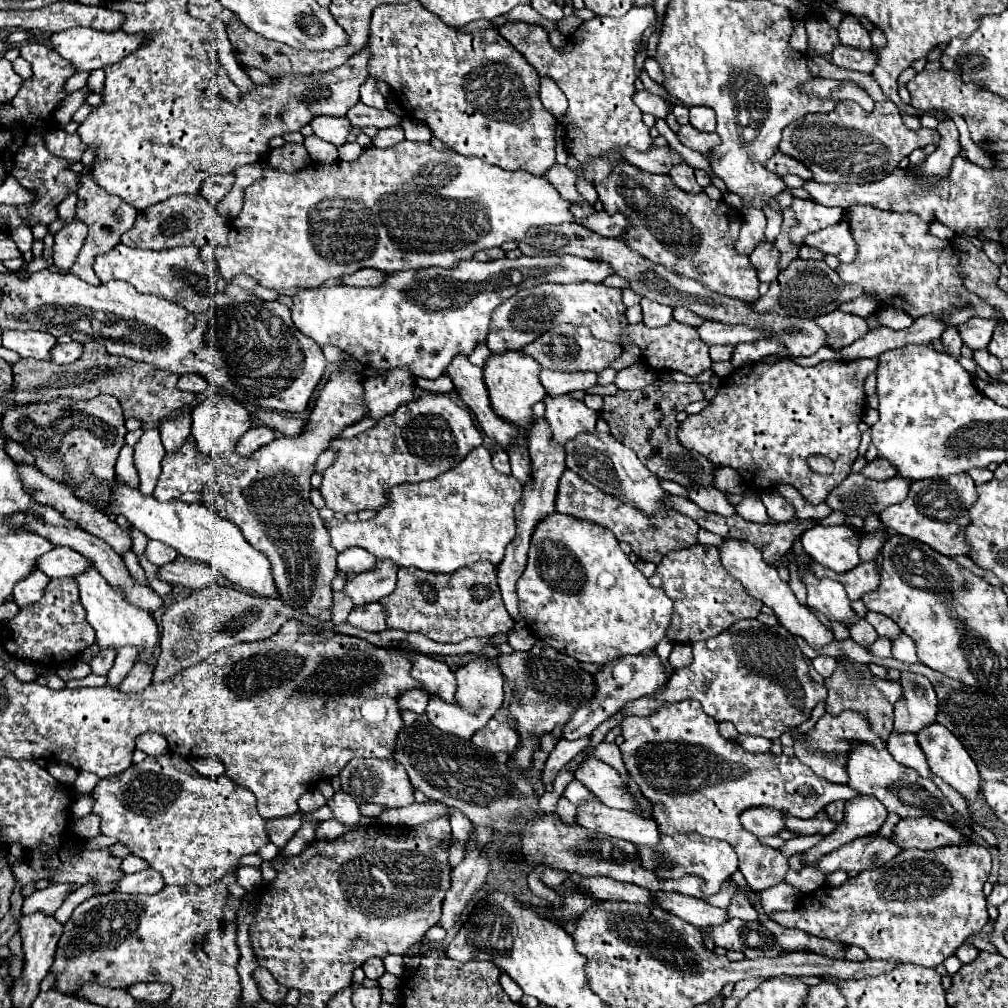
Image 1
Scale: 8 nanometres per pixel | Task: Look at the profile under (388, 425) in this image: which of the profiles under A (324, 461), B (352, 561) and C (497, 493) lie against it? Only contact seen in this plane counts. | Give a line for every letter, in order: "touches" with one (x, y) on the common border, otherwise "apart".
A: touches (333, 461)
B: apart
C: touches (426, 480)

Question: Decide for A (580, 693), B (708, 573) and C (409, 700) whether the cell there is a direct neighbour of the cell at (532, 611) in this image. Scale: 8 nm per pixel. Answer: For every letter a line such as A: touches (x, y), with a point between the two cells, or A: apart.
A: touches (558, 650)
B: touches (669, 598)
C: apart

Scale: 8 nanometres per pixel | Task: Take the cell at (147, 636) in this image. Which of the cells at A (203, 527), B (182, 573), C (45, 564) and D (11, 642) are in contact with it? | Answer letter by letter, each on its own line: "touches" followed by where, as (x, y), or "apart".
A: apart
B: apart
C: touches (82, 572)
D: touches (84, 608)

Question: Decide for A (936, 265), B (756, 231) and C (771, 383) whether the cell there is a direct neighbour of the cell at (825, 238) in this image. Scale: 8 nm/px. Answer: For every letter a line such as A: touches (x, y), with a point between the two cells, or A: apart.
A: touches (853, 239)
B: apart
C: apart

